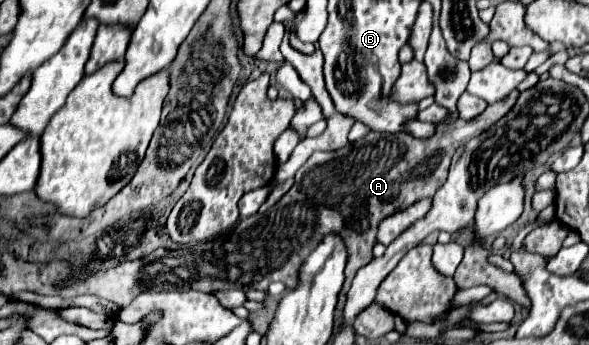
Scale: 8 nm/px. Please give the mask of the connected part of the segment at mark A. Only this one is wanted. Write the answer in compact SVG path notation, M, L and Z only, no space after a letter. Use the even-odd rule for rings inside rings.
M512 91L504 101L490 105L484 113L480 113L480 117L476 117L472 121L458 119L456 125L452 125L452 129L444 129L444 125L438 125L434 137L430 137L430 139L416 139L408 133L368 133L364 139L360 139L356 143L348 143L346 147L342 147L338 151L330 151L330 153L318 151L296 171L296 181L294 181L292 189L264 215L256 213L248 219L242 219L232 229L228 229L204 243L182 245L178 249L156 249L148 257L120 263L106 271L94 271L82 283L82 287L78 287L78 295L96 295L96 297L108 299L116 305L126 305L128 297L136 297L136 293L142 293L144 287L148 291L198 289L198 291L206 291L206 293L210 293L212 289L266 291L272 281L282 281L286 285L286 289L292 289L292 285L296 287L296 273L298 273L304 257L308 257L308 253L312 253L312 249L316 249L316 245L320 243L320 239L324 235L336 231L344 237L344 241L348 245L348 253L350 253L348 265L346 265L346 281L338 295L338 305L336 305L336 309L342 309L344 301L346 301L346 291L350 289L350 283L352 283L356 271L374 259L372 249L378 243L376 227L380 225L380 221L386 219L388 215L394 215L394 213L414 205L420 199L434 197L438 187L442 187L446 181L454 149L464 145L464 141L478 137L488 127L492 127L498 119L502 119L514 107L518 95L520 95L518 91ZM384 147L388 147L388 149L392 147L392 153L390 151L386 153Z

